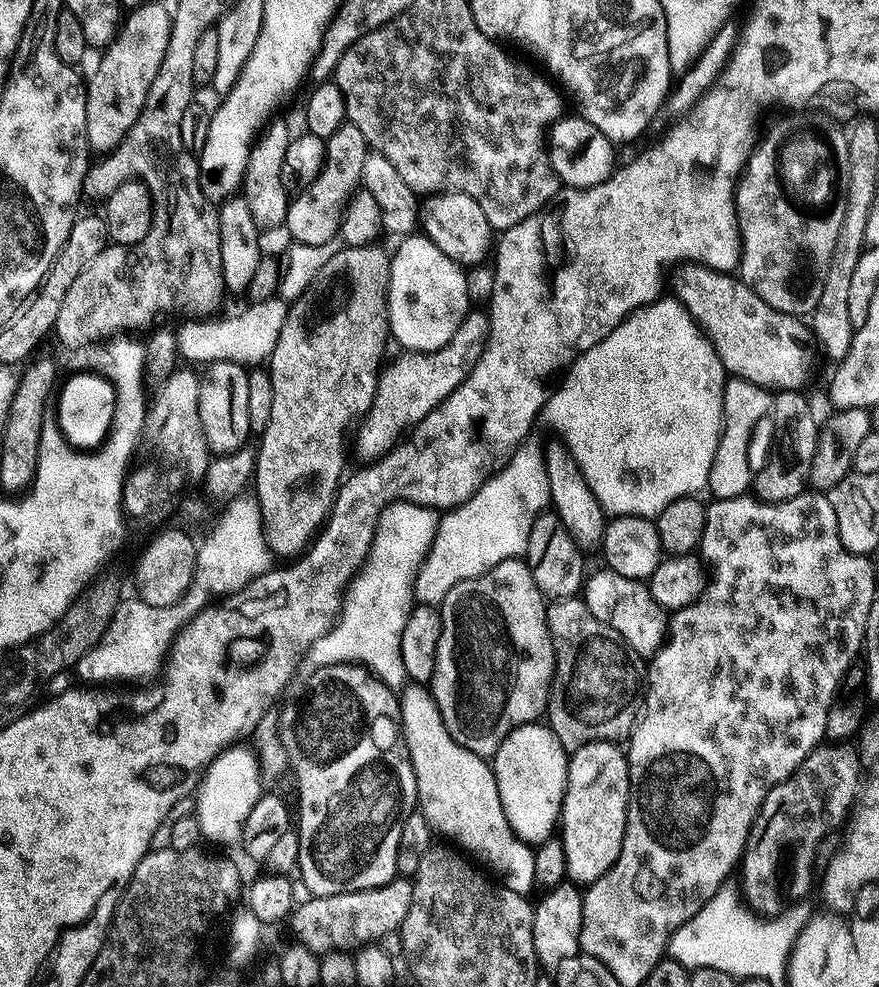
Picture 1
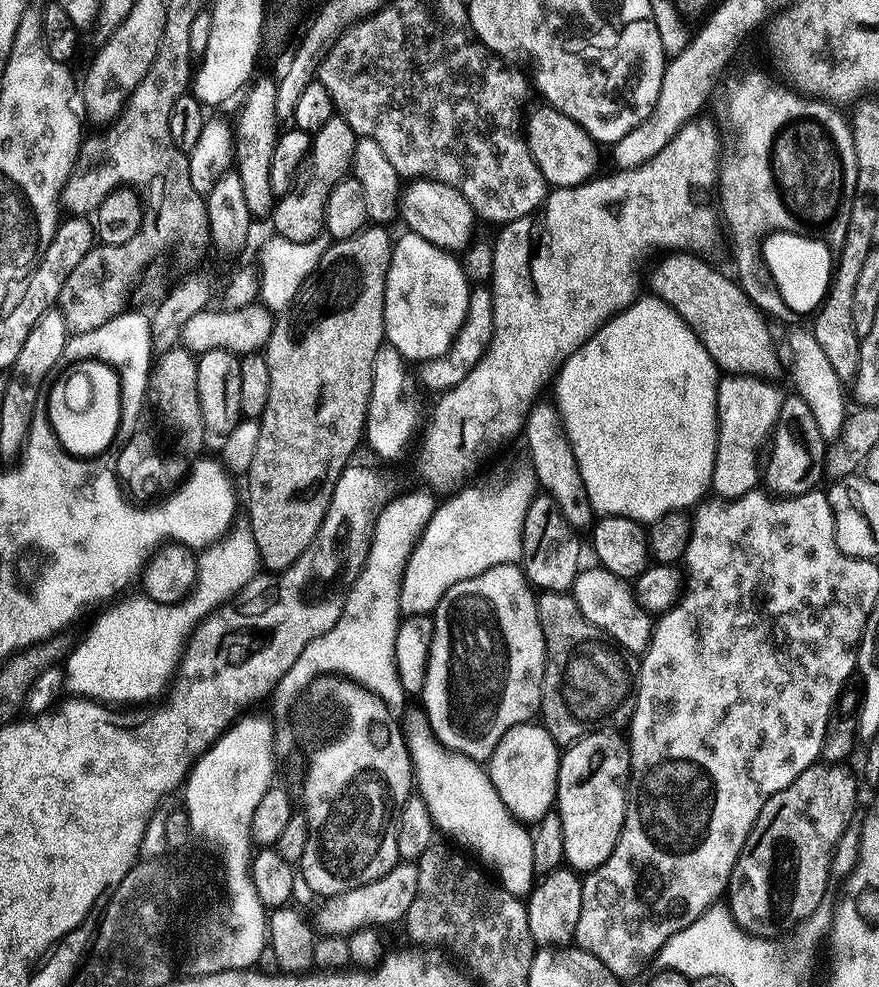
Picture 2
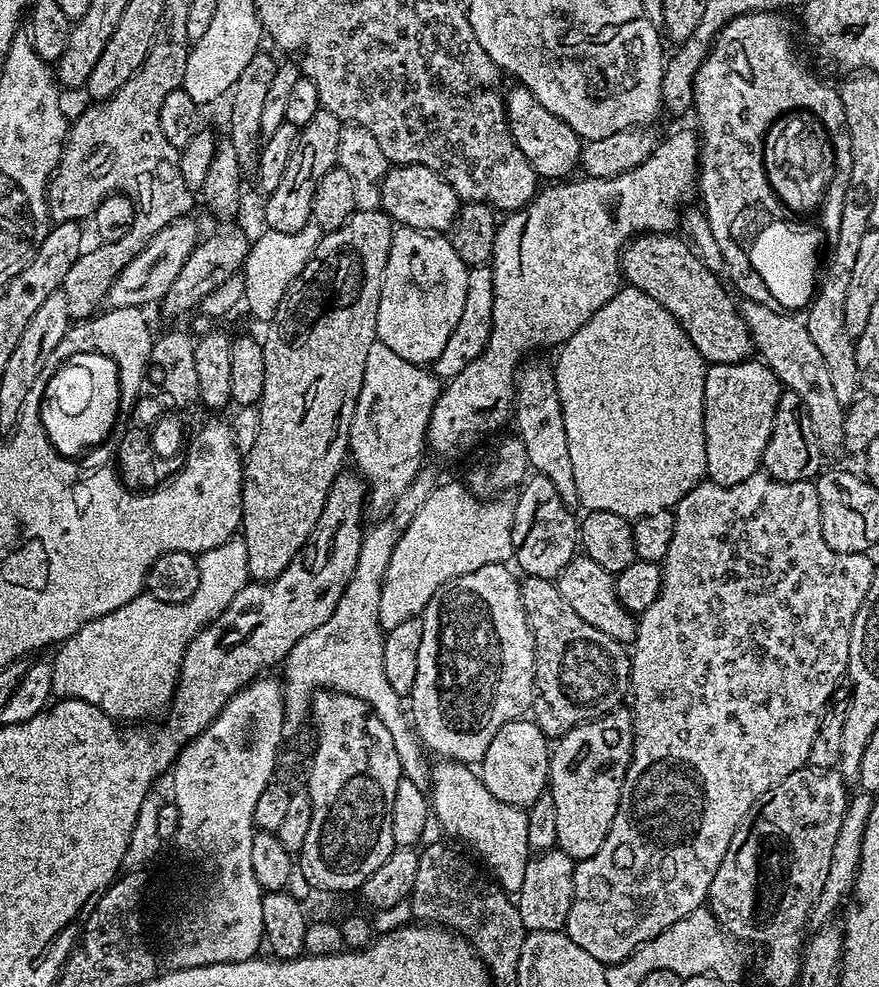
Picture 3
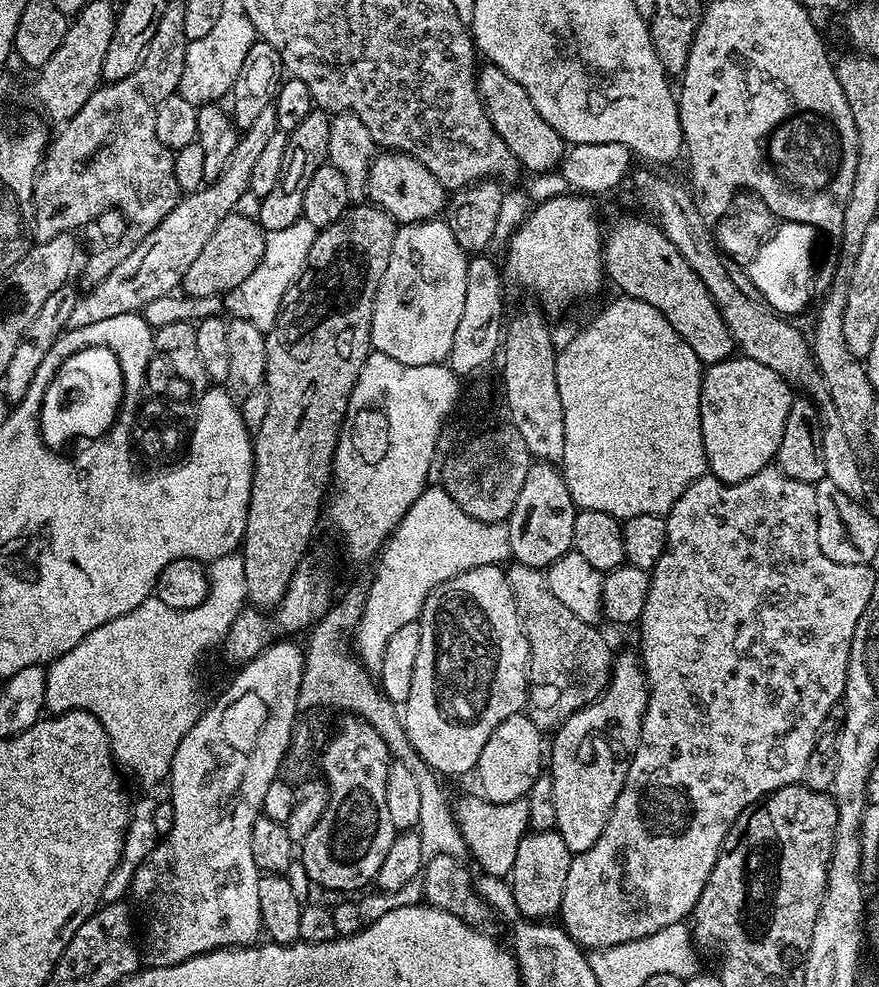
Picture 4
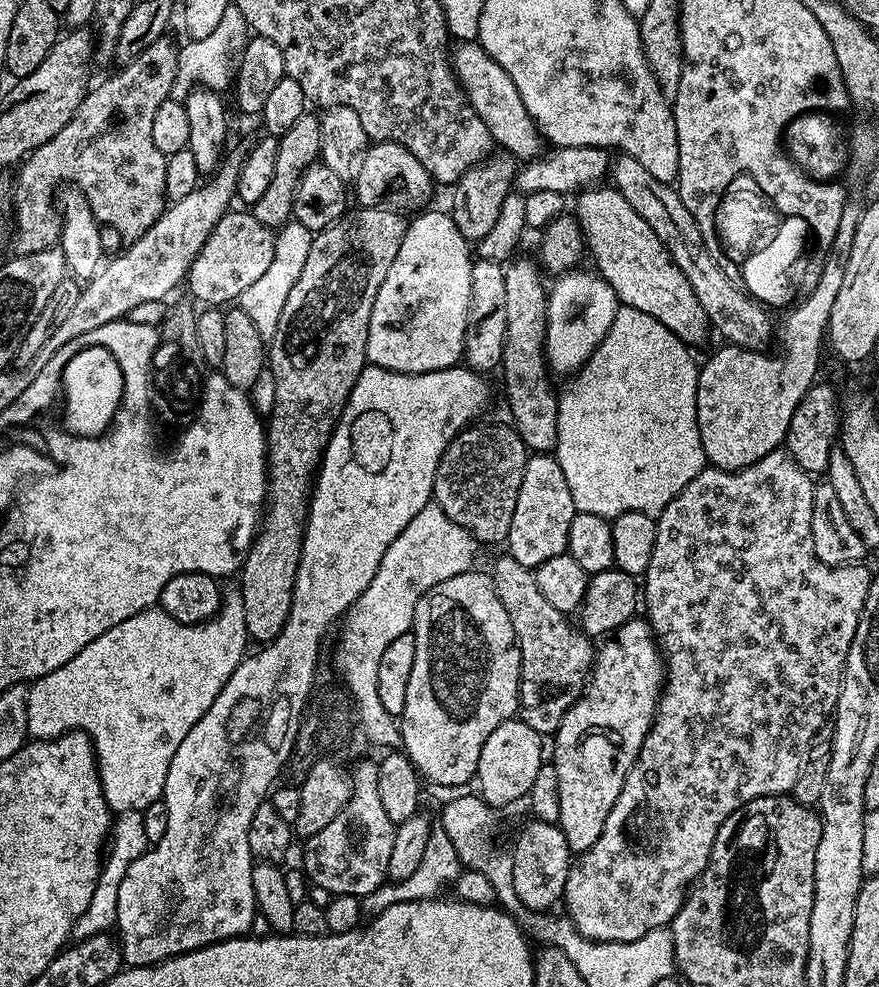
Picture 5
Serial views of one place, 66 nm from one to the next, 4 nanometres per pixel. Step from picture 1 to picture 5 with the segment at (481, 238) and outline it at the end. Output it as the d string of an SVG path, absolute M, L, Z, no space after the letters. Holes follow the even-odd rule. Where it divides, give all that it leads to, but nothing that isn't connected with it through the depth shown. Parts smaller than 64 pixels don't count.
M389 140L373 143L360 157L354 177L355 184L354 200L362 208L387 206L397 210L420 210L427 205L424 203L431 198L432 188L434 189L432 175L426 170L426 166L422 166L422 162L418 162L418 158L414 158L414 154L406 150L406 146Z

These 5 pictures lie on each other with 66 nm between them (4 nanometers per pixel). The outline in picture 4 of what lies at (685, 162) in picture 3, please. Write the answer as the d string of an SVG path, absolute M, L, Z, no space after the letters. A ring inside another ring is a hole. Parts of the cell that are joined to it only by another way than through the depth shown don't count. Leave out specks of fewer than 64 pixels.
M568 194L572 196L552 196L549 200L544 200L540 205L538 203L529 211L527 219L524 221L516 232L513 233L510 240L507 241L506 247L508 247L508 268L512 271L512 276L529 292L532 296L537 296L539 307L543 309L545 313L553 314L552 312L560 312L563 308L571 306L575 300L588 300L591 296L596 296L600 292L600 287L606 284L606 267L604 265L604 242L606 239L605 233L600 232L600 220L596 217L596 212L592 209L592 204L587 195L584 194Z

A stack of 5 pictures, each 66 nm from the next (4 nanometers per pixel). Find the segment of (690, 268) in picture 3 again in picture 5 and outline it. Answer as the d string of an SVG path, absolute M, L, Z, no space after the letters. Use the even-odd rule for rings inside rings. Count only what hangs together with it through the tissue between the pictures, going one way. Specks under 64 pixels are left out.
M593 186L581 191L575 197L577 200L576 209L574 209L576 221L580 223L580 232L584 235L587 255L589 257L592 255L592 260L600 271L597 272L599 279L611 286L617 301L623 307L642 310L644 314L658 318L658 322L662 322L666 330L673 332L678 339L689 346L702 343L707 338L708 332L710 333L708 315L702 308L702 302L698 302L690 282L686 280L686 274L682 274L682 270L674 262L668 247L658 238L658 234L650 230L650 222L646 222L646 218L642 218L642 214L638 214L638 210L634 210L634 206L626 202L626 198L622 198L617 188L604 187Z

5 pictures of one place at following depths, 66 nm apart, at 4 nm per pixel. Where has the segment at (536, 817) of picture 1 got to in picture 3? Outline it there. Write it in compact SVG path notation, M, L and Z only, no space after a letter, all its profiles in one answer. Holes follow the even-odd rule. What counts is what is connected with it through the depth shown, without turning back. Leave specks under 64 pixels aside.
M531 719L511 720L498 734L486 750L478 768L486 790L507 804L532 806L545 795L550 784L550 740Z

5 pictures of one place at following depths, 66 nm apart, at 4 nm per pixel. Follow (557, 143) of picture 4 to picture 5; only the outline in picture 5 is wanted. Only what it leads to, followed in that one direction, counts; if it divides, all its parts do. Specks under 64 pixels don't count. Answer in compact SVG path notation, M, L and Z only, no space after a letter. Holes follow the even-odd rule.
M478 42L457 43L450 59L460 87L468 96L470 106L474 106L478 118L486 122L493 141L503 151L515 156L517 161L537 159L542 152L542 133L536 128L535 119L526 110L526 102L522 102L522 94L518 94L518 86L514 86L510 74L506 74L506 70L502 70L502 66L498 66L498 62L494 62L494 58Z

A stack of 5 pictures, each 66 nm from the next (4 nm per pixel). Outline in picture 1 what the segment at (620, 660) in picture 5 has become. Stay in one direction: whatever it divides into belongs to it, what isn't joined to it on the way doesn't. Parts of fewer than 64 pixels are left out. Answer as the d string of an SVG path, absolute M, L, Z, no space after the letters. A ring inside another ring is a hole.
M595 740L571 753L568 757L568 781L564 787L564 807L558 821L559 827L564 827L562 839L566 850L567 879L571 883L587 886L610 870L622 850L628 819L628 757L625 749L610 740Z

